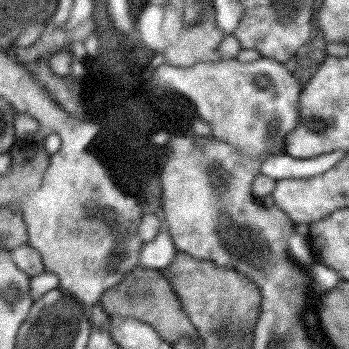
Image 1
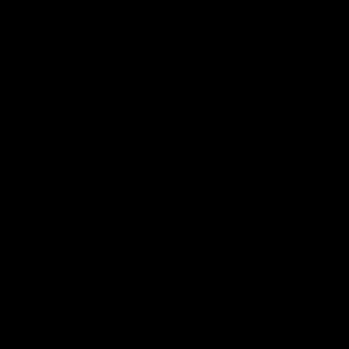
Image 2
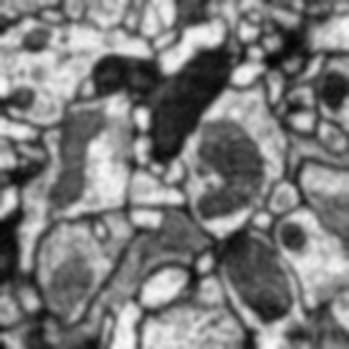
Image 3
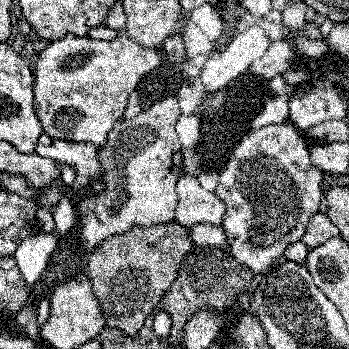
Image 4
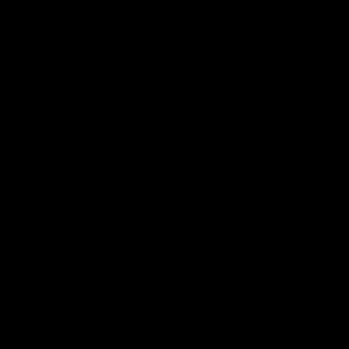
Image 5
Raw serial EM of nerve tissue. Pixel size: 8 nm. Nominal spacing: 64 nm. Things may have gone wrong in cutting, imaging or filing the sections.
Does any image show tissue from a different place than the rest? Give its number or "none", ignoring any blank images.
none

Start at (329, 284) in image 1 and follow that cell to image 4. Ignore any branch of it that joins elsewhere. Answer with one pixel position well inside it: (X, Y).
(33, 254)

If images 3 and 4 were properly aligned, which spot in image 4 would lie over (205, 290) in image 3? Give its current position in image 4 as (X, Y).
(244, 325)

